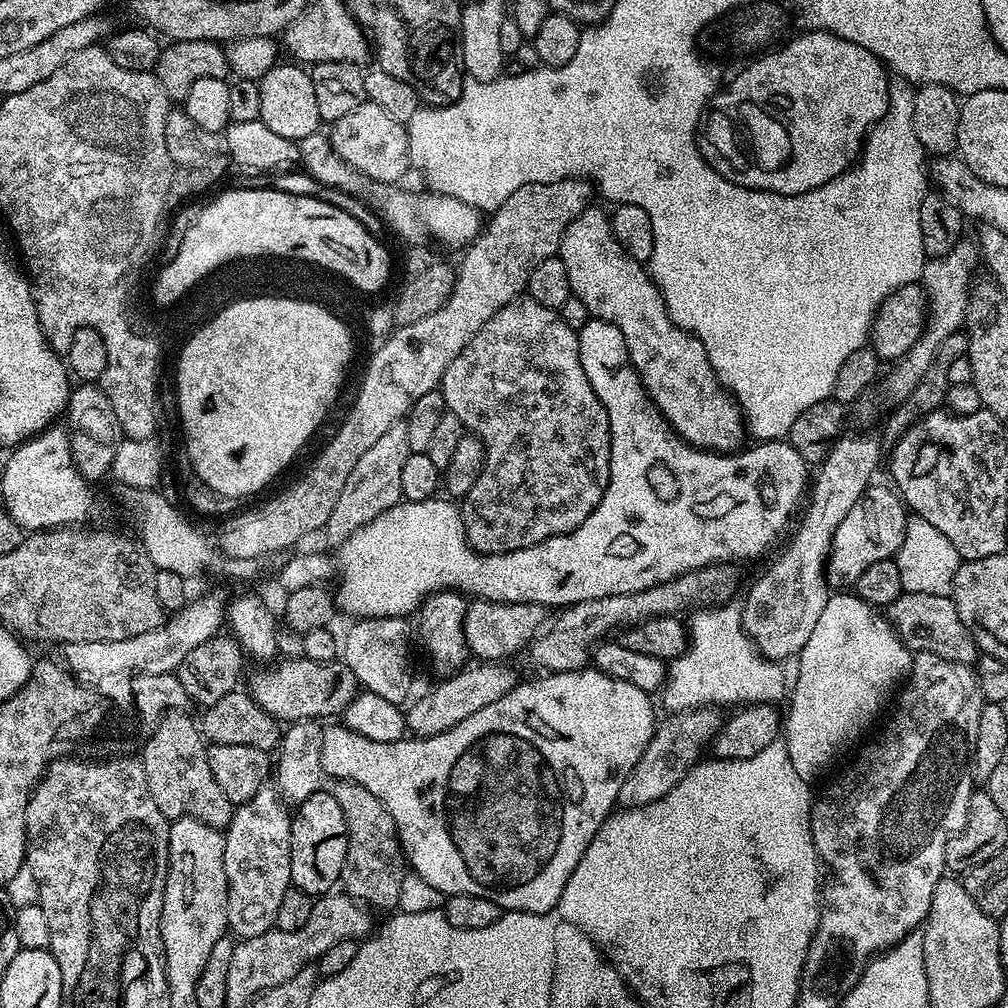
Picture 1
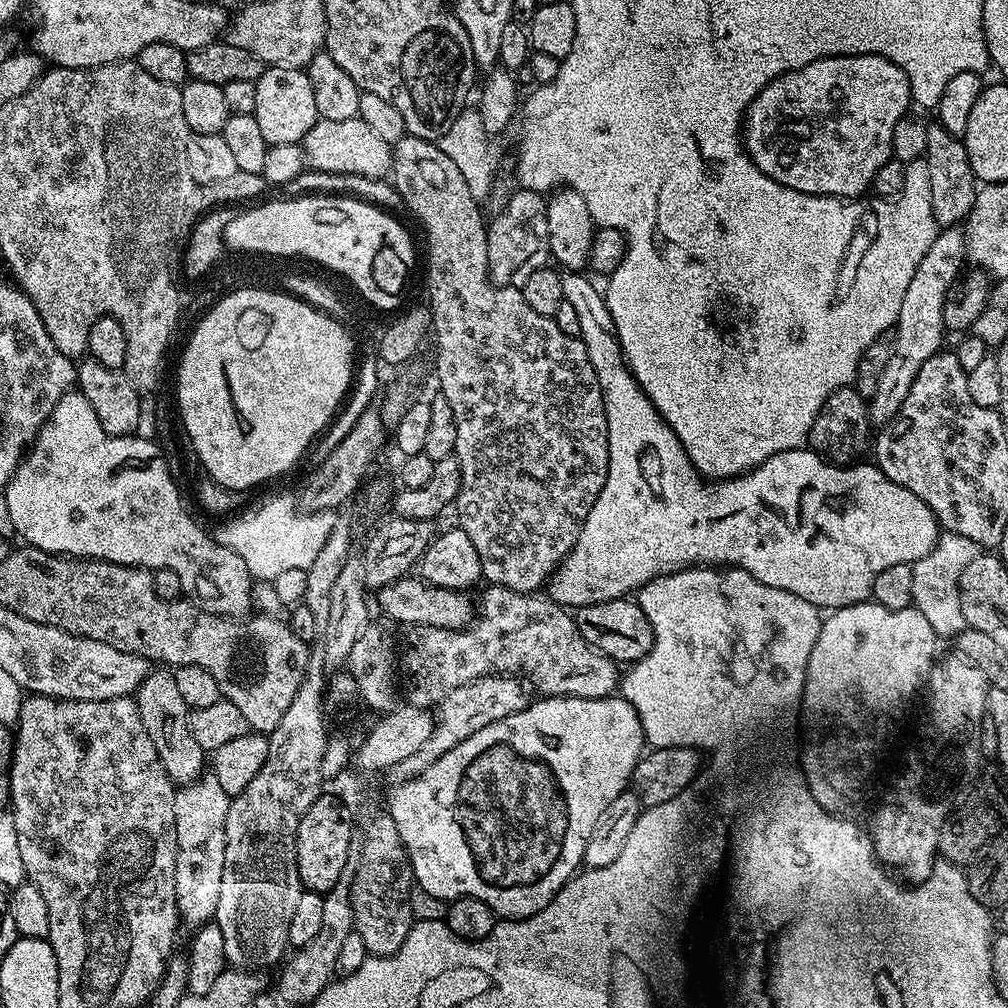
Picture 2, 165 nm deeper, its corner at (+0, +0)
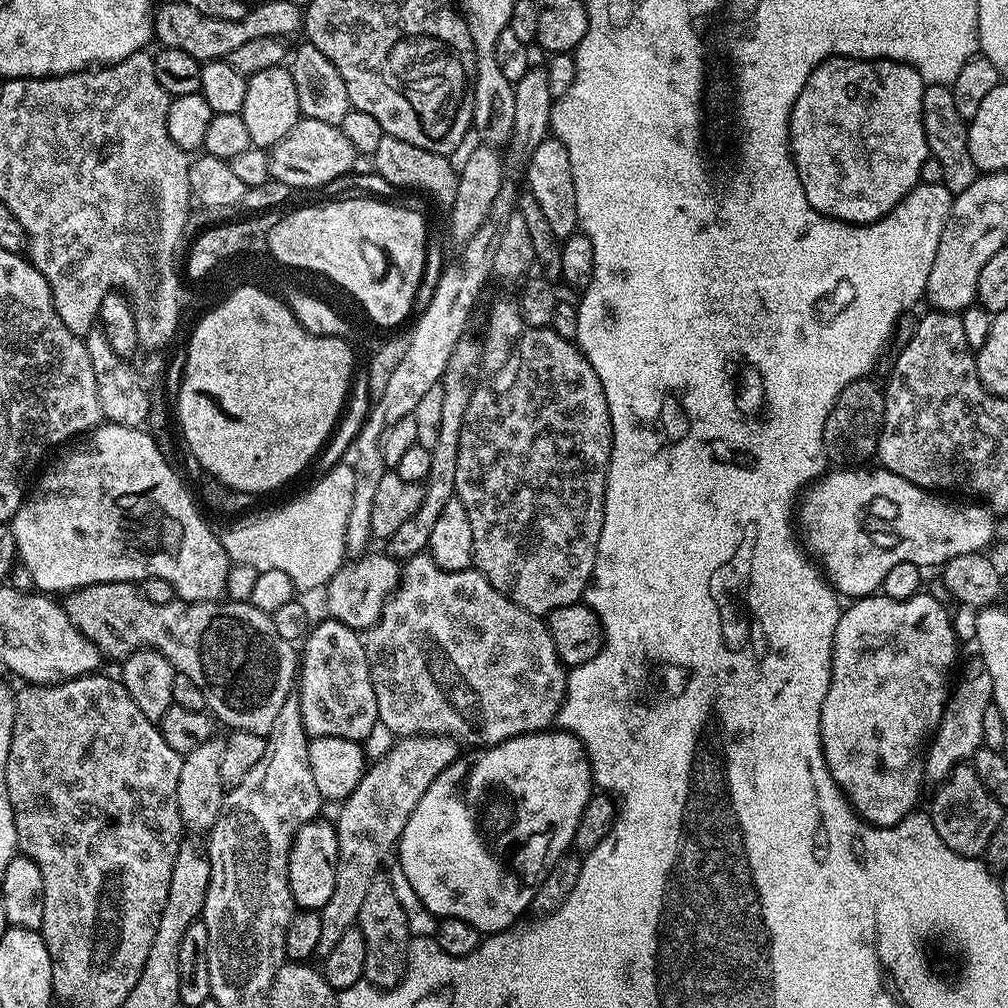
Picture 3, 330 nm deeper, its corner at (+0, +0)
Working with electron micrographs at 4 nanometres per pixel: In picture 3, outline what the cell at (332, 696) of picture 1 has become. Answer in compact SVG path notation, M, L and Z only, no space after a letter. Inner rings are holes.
M102 582L94 586L76 589L75 592L65 595L62 603L66 614L78 626L78 630L82 634L86 634L86 638L90 638L94 642L94 646L98 646L101 657L108 659L109 656L110 659L120 662L130 654L134 654L140 648L149 648L158 654L162 654L162 658L170 661L179 675L191 678L198 685L198 690L202 690L202 694L204 695L207 711L211 712L221 725L229 724L227 726L229 729L267 737L269 730L274 726L274 718L278 718L278 710L282 710L282 702L286 702L293 695L294 685L298 680L297 649L290 642L286 642L286 638L281 638L278 634L278 629L274 626L271 615L262 610L258 610L251 602L240 603L231 599L227 602L217 602L214 600L181 600L177 598L165 604L159 604L158 602L150 602L150 598L143 596L135 583Z

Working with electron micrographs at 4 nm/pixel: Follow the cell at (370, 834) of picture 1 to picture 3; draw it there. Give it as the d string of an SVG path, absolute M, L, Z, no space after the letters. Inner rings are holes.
M377 878L372 881L370 891L362 902L362 910L358 914L356 924L362 938L366 938L364 979L381 990L398 986L403 980L407 966L410 933L406 910L402 910L402 902L398 902L398 894L394 894L391 879Z

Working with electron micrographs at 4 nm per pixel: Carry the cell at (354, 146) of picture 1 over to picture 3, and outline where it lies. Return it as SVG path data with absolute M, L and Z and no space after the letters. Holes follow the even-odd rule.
M301 118L286 138L278 141L268 152L268 175L284 182L294 190L300 188L327 189L329 184L351 173L357 166L358 153L342 134L339 126L330 122L318 122L314 118Z

